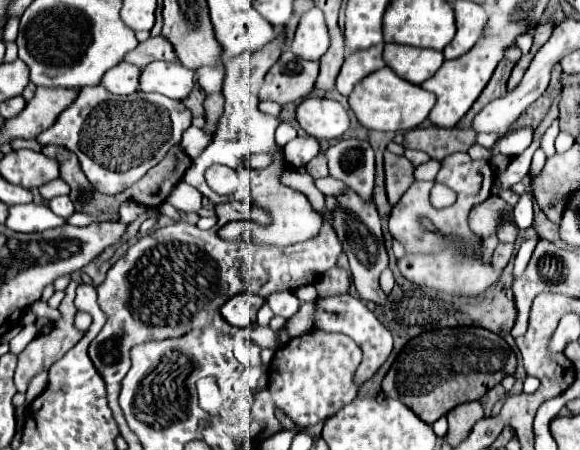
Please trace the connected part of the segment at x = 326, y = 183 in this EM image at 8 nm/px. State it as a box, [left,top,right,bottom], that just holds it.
[316,176,348,196]

